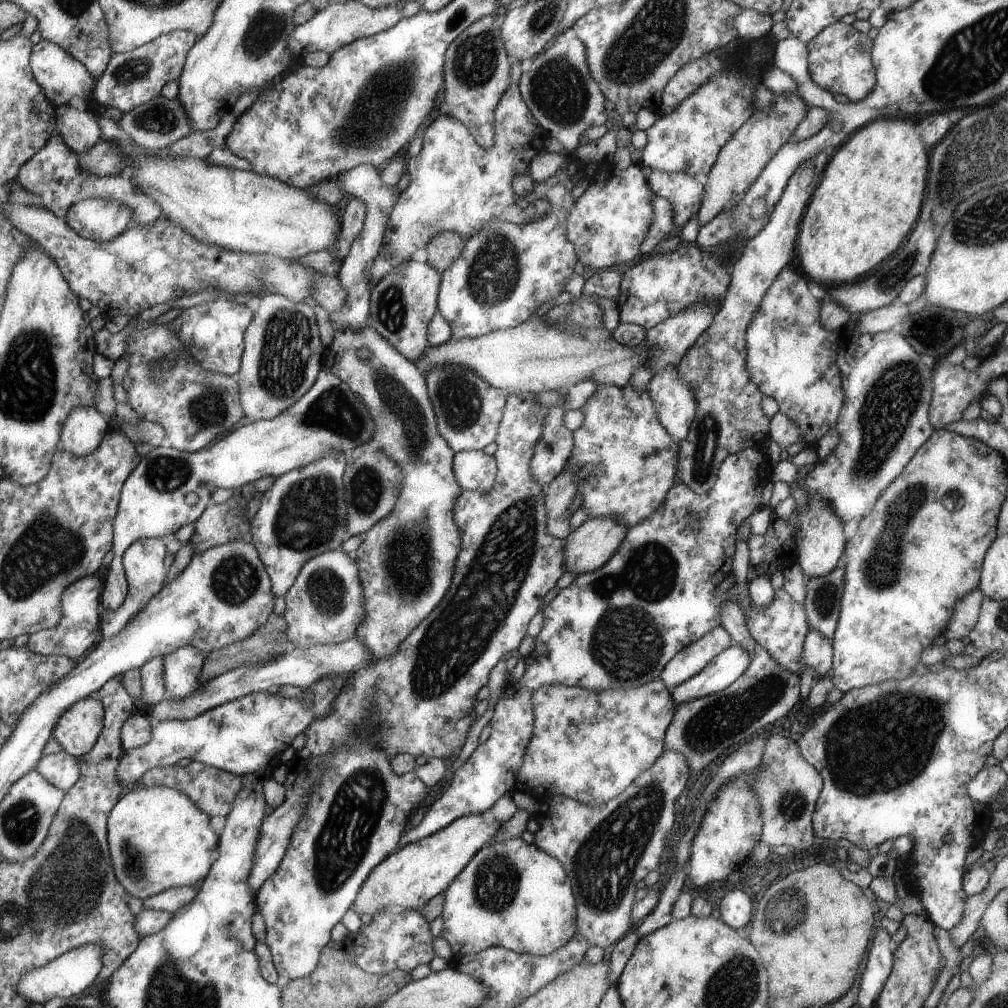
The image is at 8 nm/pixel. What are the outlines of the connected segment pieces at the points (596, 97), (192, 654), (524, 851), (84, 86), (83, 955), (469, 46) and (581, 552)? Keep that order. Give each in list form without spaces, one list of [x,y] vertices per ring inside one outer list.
[[[562,32],[550,46],[527,63],[518,82],[531,114],[539,121],[545,134],[563,144],[567,153],[574,152],[580,136],[588,128],[606,122],[606,98],[590,74],[586,53],[585,44],[574,33]]]
[[[186,646],[166,654],[163,667],[170,699],[183,699],[201,687],[199,676],[205,662],[206,654],[194,647]]]
[[[514,837],[479,850],[447,888],[441,917],[444,920],[442,938],[450,944],[454,958],[475,955],[490,947],[544,956],[558,951],[576,934],[578,901],[571,888],[571,879],[560,861],[534,843]]]
[[[39,41],[33,46],[31,52],[31,68],[34,72],[35,79],[43,87],[43,91],[47,95],[47,99],[56,106],[60,111],[60,106],[72,104],[76,98],[82,104],[92,100],[90,94],[92,92],[92,76],[85,64],[71,55],[67,50],[60,48],[60,45],[48,42]]]
[[[90,943],[75,948],[60,955],[58,959],[34,971],[28,971],[19,981],[19,991],[25,996],[26,1004],[34,1003],[43,1005],[51,998],[72,998],[82,994],[88,986],[94,983],[103,967],[103,948],[100,945]]]
[[[496,11],[475,20],[448,46],[443,68],[445,96],[441,100],[441,115],[462,121],[485,149],[495,143],[495,108],[512,84],[510,69],[513,61],[501,37],[502,18],[502,12]]]
[[[615,516],[590,517],[565,538],[567,542],[565,547],[567,571],[579,575],[601,569],[616,554],[627,535],[627,526],[617,521]]]

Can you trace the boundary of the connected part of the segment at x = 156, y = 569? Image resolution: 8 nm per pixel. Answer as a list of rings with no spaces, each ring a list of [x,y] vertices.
[[[138,539],[136,544],[132,543],[124,554],[123,567],[126,572],[127,584],[130,586],[128,596],[118,611],[106,611],[103,620],[103,638],[109,639],[119,634],[132,618],[150,602],[151,598],[162,590],[166,578],[166,544],[162,539]]]

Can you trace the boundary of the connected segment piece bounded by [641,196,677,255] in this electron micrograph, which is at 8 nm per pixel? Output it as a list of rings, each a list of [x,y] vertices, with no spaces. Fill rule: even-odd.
[[[655,196],[653,209],[655,210],[655,220],[653,221],[652,228],[649,229],[644,244],[641,245],[642,255],[650,254],[656,244],[670,238],[677,232],[674,226],[674,210],[672,209],[672,203],[668,199]]]

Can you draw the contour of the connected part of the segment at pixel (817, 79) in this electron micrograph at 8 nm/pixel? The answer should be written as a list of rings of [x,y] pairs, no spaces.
[[[841,21],[832,23],[807,42],[807,61],[811,79],[825,91],[844,94],[849,98],[849,102],[866,99],[878,82],[874,61],[871,59],[873,46],[874,40],[866,33],[854,29],[852,25]]]

